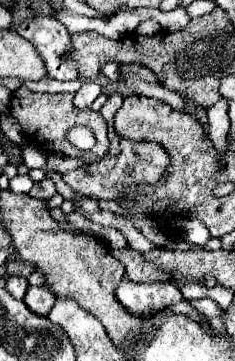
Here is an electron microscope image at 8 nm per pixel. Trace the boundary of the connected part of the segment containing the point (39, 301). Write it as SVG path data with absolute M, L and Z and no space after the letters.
M29 287L23 301L33 313L47 315L55 303L55 295L47 287Z

